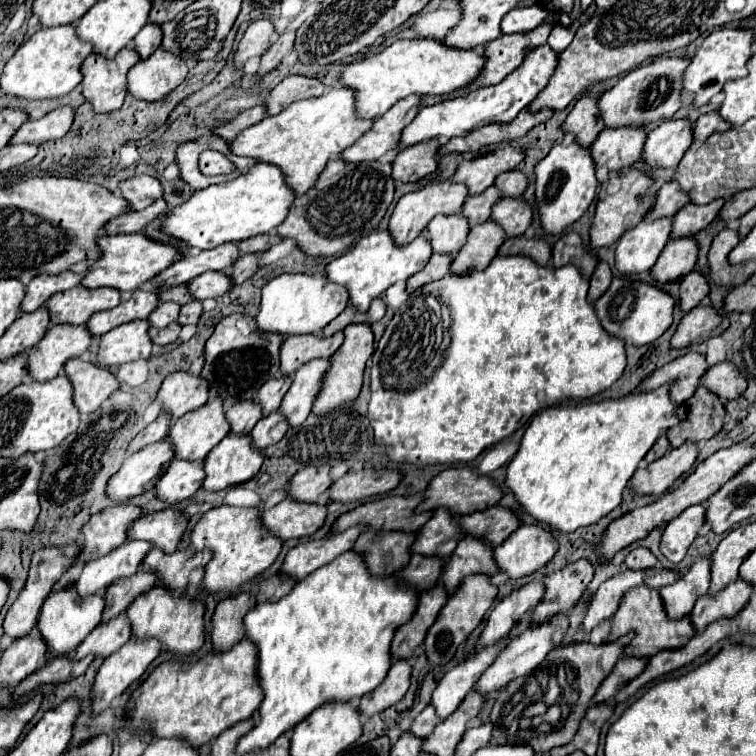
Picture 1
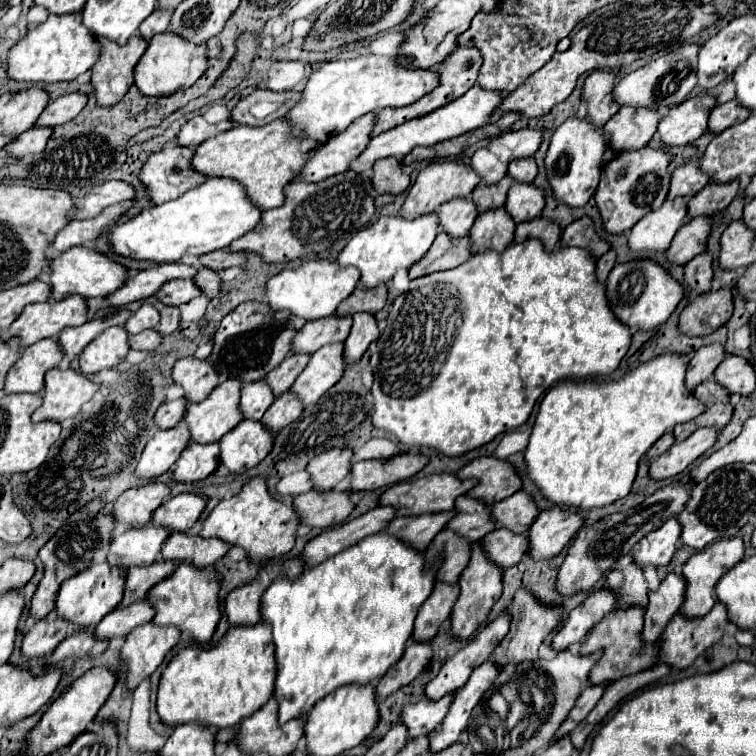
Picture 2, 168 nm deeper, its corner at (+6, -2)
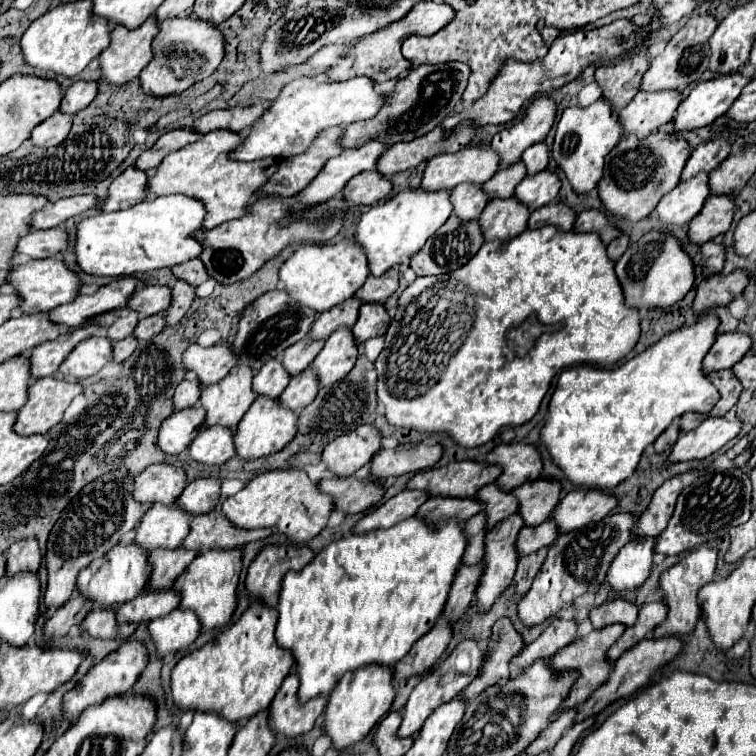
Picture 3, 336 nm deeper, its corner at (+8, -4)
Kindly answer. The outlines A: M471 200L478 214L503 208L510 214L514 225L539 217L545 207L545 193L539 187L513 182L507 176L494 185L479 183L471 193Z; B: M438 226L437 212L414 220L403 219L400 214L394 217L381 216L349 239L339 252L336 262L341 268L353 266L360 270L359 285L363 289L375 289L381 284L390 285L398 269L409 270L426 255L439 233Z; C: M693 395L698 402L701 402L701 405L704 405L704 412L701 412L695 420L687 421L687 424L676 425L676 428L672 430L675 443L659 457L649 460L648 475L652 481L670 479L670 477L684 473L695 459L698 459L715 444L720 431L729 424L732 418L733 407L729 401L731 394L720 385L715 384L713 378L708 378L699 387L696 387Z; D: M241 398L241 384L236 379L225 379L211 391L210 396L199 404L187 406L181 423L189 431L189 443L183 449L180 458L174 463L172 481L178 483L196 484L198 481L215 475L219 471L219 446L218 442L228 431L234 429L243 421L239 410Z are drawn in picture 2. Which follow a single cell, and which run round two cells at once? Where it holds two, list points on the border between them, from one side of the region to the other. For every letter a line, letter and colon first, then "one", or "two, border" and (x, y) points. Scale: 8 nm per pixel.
A: two, border (513, 182), (506, 191), (503, 207)
B: one
C: two, border (719, 432), (709, 427), (696, 428), (687, 437), (675, 442)
D: two, border (189, 442), (193, 441), (201, 444), (217, 442)

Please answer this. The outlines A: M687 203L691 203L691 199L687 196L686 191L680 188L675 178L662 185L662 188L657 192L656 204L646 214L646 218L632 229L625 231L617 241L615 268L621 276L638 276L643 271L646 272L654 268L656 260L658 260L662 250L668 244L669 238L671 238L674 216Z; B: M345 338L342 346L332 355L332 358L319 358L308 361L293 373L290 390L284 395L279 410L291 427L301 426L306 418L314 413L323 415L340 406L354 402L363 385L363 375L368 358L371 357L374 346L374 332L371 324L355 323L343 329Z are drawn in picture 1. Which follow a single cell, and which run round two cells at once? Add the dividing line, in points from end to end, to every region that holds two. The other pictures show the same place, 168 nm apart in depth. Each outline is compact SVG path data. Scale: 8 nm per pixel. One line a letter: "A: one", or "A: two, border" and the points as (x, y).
A: two, border (673, 216), (659, 217), (646, 218)
B: two, border (331, 358), (329, 368), (321, 380), (321, 386), (313, 401), (311, 412)

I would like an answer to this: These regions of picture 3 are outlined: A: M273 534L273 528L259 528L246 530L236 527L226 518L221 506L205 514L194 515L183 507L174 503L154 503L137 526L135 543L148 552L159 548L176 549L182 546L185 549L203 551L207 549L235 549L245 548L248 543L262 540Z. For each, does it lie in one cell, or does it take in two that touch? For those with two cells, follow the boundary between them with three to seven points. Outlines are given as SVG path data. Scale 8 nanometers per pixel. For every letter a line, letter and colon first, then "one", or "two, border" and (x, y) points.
A: two, border (195, 515), (190, 521), (189, 532), (181, 541), (181, 545)

